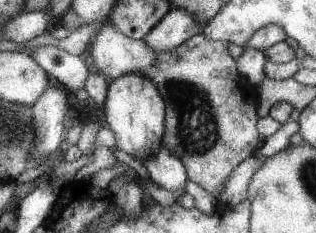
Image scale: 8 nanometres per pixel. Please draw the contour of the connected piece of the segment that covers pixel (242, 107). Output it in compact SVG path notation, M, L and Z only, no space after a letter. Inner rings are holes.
M110 18L103 22L103 26L91 39L90 47L91 67L103 72L110 81L130 73L138 73L156 83L167 103L167 132L163 137L162 147L170 149L172 153L176 153L176 157L182 159L190 180L207 193L214 197L220 195L232 171L257 154L258 145L263 141L257 127L260 122L258 87L240 75L237 60L231 55L226 42L212 41L204 34L197 34L172 51L156 53L146 45L146 41L131 39L118 31Z

